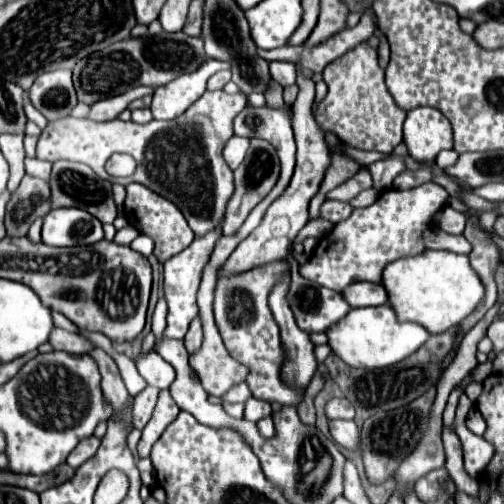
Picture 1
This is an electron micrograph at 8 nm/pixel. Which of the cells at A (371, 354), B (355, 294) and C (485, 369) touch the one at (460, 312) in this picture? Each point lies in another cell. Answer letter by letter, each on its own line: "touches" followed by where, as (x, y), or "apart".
A: touches (407, 321)
B: touches (385, 292)
C: apart

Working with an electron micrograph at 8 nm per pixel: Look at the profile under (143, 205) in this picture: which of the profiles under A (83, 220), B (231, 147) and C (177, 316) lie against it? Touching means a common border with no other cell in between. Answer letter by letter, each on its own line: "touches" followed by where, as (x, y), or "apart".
A: apart
B: apart
C: touches (179, 252)

